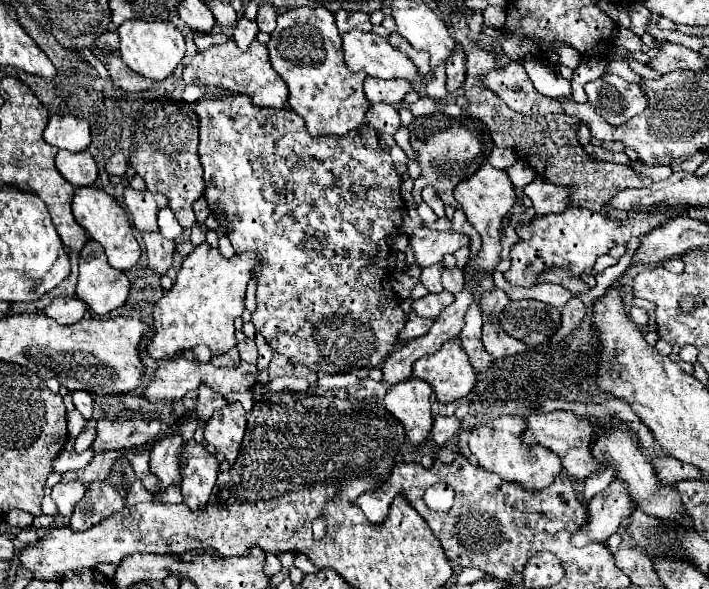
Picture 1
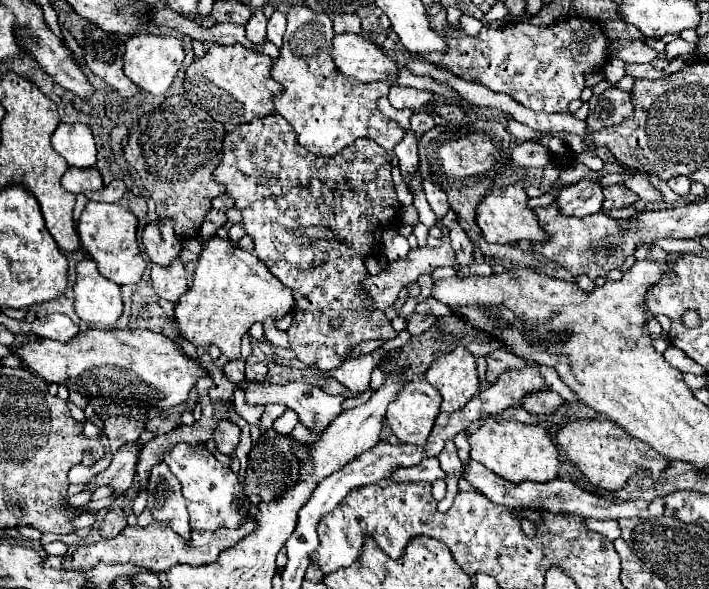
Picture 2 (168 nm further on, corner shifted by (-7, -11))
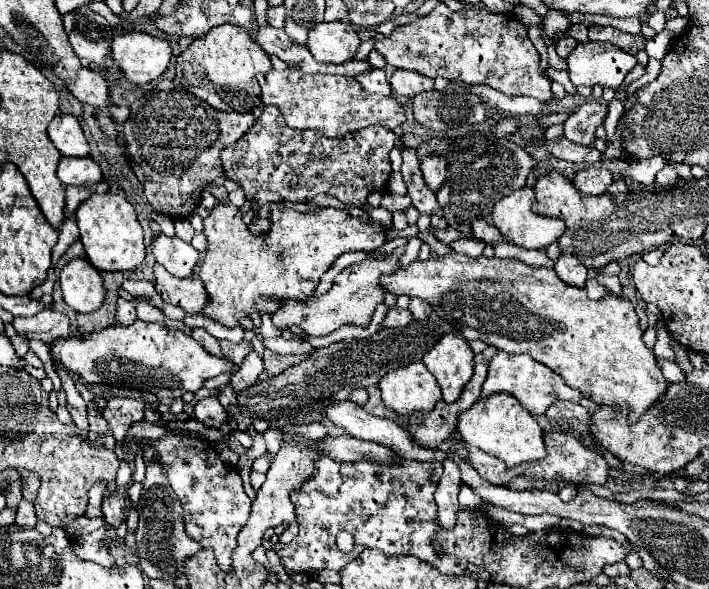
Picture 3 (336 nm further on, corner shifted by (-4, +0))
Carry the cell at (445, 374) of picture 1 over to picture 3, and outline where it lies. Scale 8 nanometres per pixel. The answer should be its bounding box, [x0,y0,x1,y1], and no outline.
[422,333,474,403]

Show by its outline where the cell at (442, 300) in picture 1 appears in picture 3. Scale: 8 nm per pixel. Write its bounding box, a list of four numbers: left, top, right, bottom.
[384,307,412,327]

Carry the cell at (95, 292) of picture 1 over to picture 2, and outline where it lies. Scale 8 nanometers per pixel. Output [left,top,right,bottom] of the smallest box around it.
[75,258,123,328]

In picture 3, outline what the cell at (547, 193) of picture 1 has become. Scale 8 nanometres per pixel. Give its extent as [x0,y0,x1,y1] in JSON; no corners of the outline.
[572,165,612,195]

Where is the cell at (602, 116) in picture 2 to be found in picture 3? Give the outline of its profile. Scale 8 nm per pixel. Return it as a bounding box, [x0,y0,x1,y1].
[564,99,608,145]

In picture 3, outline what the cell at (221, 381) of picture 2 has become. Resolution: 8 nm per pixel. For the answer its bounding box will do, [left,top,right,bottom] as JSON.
[192,329,222,357]

